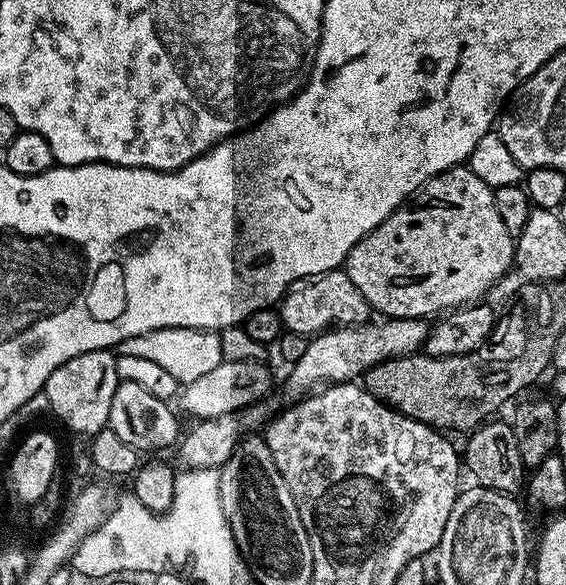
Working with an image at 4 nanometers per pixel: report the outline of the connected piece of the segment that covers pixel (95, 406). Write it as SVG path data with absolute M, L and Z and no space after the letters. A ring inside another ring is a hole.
M95 349L86 351L82 355L74 355L74 359L62 363L62 367L58 367L58 371L54 371L54 375L50 375L50 379L46 379L42 390L48 400L50 413L53 413L66 428L73 429L76 433L93 435L102 431L110 419L110 403L114 399L114 391L121 382L116 359L117 354L112 349Z

